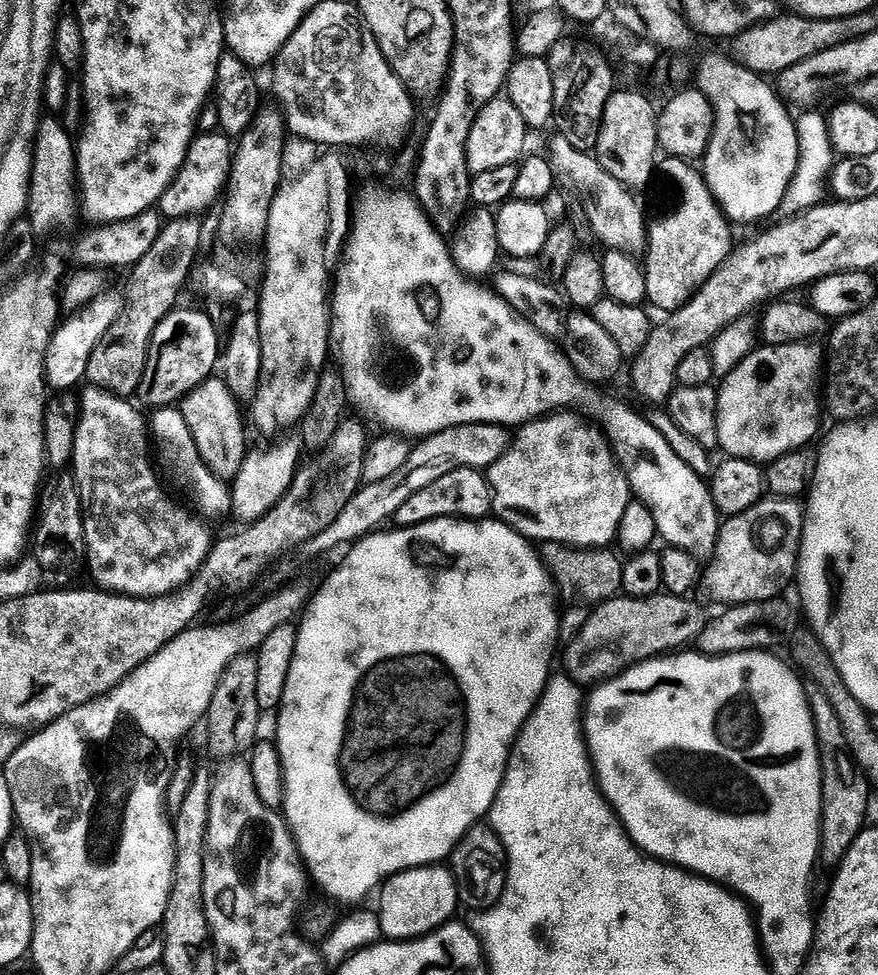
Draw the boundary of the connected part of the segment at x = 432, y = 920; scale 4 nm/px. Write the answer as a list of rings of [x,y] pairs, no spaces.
[[[448,866],[408,868],[396,876],[390,876],[379,889],[380,932],[385,941],[403,942],[418,940],[449,923],[461,907],[460,891]]]

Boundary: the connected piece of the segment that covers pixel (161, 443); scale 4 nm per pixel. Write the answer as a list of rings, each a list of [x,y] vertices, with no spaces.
[[[175,407],[157,409],[150,418],[150,434],[153,443],[158,446],[158,466],[168,472],[172,479],[183,480],[197,496],[199,508],[203,514],[210,518],[222,518],[230,516],[232,511],[232,494],[229,485],[213,474],[212,471],[202,462],[201,455],[198,453],[193,435],[190,434],[186,420],[182,418],[179,409]]]

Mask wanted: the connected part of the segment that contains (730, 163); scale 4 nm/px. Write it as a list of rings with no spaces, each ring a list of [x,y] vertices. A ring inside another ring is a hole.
[[[771,83],[764,88],[764,124],[760,124],[760,132],[764,132],[764,136],[768,136],[768,140],[764,140],[764,148],[760,148],[760,152],[748,152],[739,158],[729,158],[724,152],[724,147],[719,142],[713,142],[708,145],[708,150],[702,157],[702,175],[713,196],[724,196],[724,192],[728,192],[729,186],[736,186],[738,189],[741,208],[739,214],[734,217],[736,224],[752,224],[755,220],[766,219],[767,216],[775,217],[776,209],[791,185],[791,180],[796,173],[796,163],[799,161],[799,155],[796,153],[798,150],[796,121],[792,116],[788,117],[788,112],[784,109],[783,102],[776,97]]]

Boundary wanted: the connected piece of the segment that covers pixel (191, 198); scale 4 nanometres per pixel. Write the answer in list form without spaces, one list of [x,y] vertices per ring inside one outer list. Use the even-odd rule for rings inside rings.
[[[223,134],[216,136],[197,135],[188,147],[184,165],[180,167],[179,174],[173,178],[172,184],[162,194],[158,211],[165,221],[181,220],[187,216],[197,217],[204,212],[216,199],[225,195],[228,178],[232,172],[234,148],[229,137]]]

